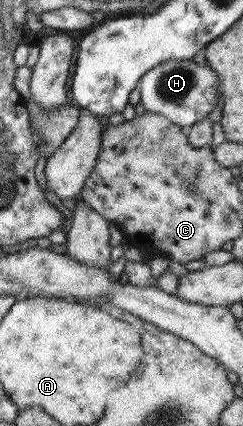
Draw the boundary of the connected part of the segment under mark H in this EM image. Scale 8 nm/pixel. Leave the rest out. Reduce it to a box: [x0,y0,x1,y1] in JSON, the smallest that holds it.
[139,60,217,130]

